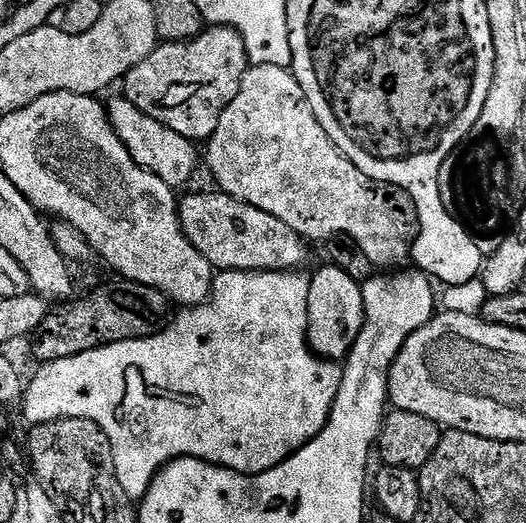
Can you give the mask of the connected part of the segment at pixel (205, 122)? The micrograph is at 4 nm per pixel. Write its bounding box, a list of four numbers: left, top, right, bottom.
[124,26,251,141]

